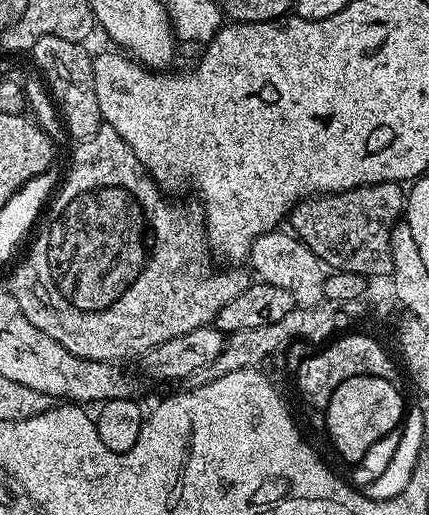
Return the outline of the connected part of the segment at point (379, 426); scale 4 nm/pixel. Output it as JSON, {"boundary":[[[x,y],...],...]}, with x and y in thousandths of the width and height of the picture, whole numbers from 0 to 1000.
{"boundary":[[[834,728],[825,736],[807,736],[807,744],[788,750],[788,759],[769,767],[769,783],[751,798],[755,825],[765,831],[765,849],[783,856],[783,880],[802,895],[839,895],[876,862],[883,860],[886,849],[902,841],[921,843],[928,827],[944,810],[946,781],[942,771],[923,757],[925,750],[900,736],[881,736],[862,728]]]}

